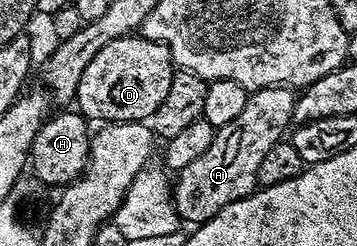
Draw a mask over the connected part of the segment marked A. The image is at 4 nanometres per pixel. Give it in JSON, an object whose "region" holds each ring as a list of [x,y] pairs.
{"region":[[[284,85],[254,89],[250,93],[246,105],[243,106],[242,113],[234,121],[227,122],[227,125],[216,129],[209,146],[189,161],[178,176],[175,176],[172,185],[173,202],[176,212],[184,223],[191,222],[192,225],[200,226],[214,217],[223,206],[239,201],[256,191],[260,163],[263,162],[264,155],[271,150],[272,146],[282,141],[285,130],[287,132],[292,125],[295,100],[294,91]]]}

